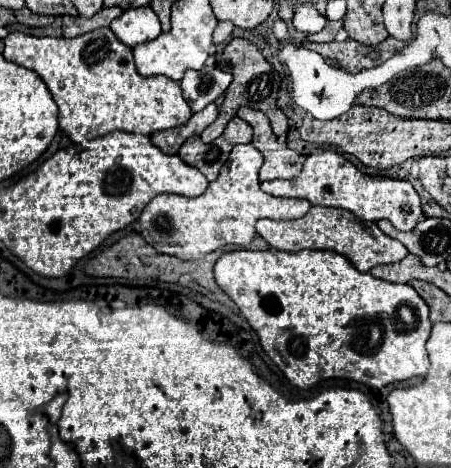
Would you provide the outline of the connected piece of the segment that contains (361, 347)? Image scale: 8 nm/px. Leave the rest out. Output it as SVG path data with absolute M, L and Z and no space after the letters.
M233 250L225 252L217 262L215 262L215 282L219 288L229 294L229 298L237 304L245 320L251 324L251 328L257 332L259 342L265 350L265 354L279 366L279 370L285 374L285 378L297 386L297 388L311 388L319 380L329 380L329 378L345 378L345 380L355 380L371 388L383 388L391 382L397 380L407 380L415 376L425 376L429 368L429 358L425 350L425 342L431 332L431 320L429 320L429 308L425 300L409 286L409 284L393 284L387 280L379 280L367 272L357 272L357 268L341 254L335 252L317 252L317 250L299 250L299 252L277 252L277 250L265 250L265 252L251 252L251 250Z

